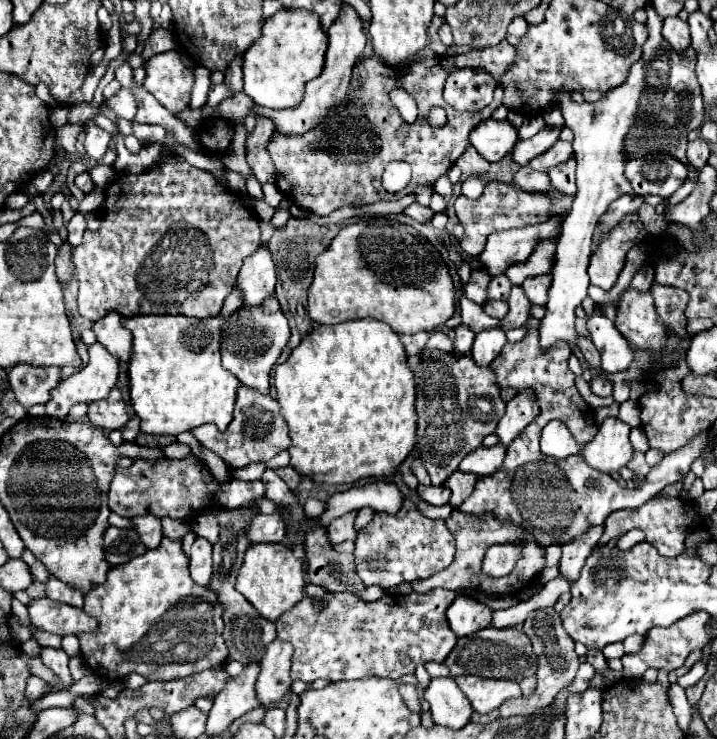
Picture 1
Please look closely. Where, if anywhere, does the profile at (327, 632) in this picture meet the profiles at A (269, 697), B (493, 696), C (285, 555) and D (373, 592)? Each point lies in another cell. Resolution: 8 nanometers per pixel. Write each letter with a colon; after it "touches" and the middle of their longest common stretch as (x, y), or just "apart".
A: touches (292, 654)
B: apart
C: touches (291, 608)
D: touches (368, 601)

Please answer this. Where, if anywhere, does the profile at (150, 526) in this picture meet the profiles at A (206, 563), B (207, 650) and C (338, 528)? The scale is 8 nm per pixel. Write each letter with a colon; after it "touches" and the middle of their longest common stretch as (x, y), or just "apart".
A: apart
B: touches (157, 546)
C: apart

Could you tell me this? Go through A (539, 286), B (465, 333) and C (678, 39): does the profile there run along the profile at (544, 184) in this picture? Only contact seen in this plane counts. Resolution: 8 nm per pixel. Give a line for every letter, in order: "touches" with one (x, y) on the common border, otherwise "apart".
A: apart
B: apart
C: apart

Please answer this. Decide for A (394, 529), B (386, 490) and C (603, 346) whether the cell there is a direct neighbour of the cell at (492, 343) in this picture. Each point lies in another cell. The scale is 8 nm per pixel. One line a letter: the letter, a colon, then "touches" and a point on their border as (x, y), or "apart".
A: apart
B: apart
C: apart

